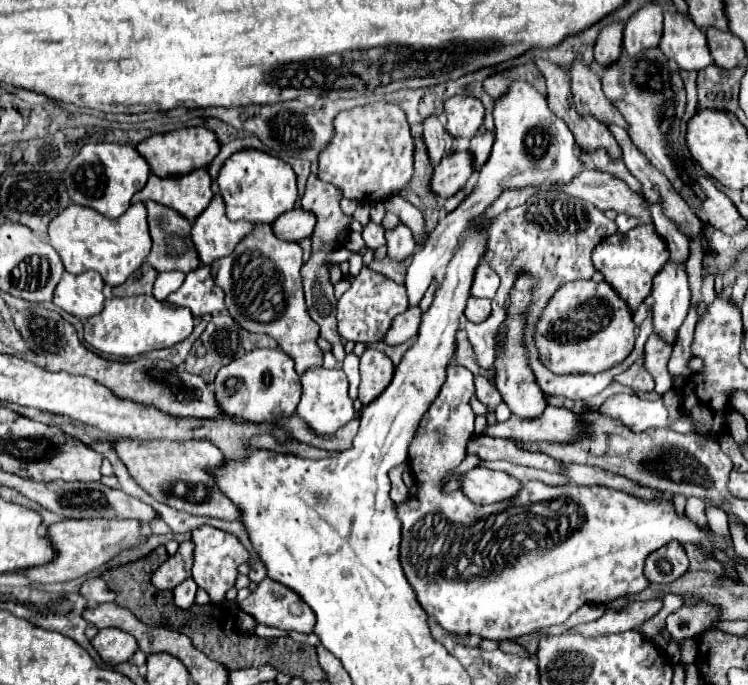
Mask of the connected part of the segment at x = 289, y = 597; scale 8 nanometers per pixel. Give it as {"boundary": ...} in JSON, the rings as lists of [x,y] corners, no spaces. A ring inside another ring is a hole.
{"boundary":[[[264,578],[258,588],[244,602],[240,602],[240,608],[260,624],[280,630],[310,634],[316,622],[312,608],[308,608],[296,592],[272,578]]]}

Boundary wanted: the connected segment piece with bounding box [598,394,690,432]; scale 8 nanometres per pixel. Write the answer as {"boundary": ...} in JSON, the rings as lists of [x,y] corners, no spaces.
{"boundary":[[[614,394],[598,408],[600,412],[604,412],[604,416],[620,420],[632,430],[646,430],[650,426],[670,426],[676,432],[686,432],[686,428],[690,428],[688,418],[680,418],[674,424],[668,424],[668,410],[664,408],[662,400],[648,402],[640,400],[636,394]]]}

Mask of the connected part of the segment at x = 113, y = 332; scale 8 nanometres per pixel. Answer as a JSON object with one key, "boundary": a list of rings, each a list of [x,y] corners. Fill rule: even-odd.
{"boundary":[[[130,296],[130,298],[110,298],[104,310],[84,322],[84,340],[112,356],[138,356],[152,350],[174,346],[192,334],[194,316],[188,308],[176,308],[166,300],[160,302],[154,296]]]}

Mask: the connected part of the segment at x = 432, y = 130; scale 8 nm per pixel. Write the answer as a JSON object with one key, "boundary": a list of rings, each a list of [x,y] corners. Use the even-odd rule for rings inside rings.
{"boundary":[[[430,116],[424,122],[424,144],[428,150],[428,156],[432,164],[438,164],[446,152],[446,140],[444,140],[444,124],[440,118]]]}

